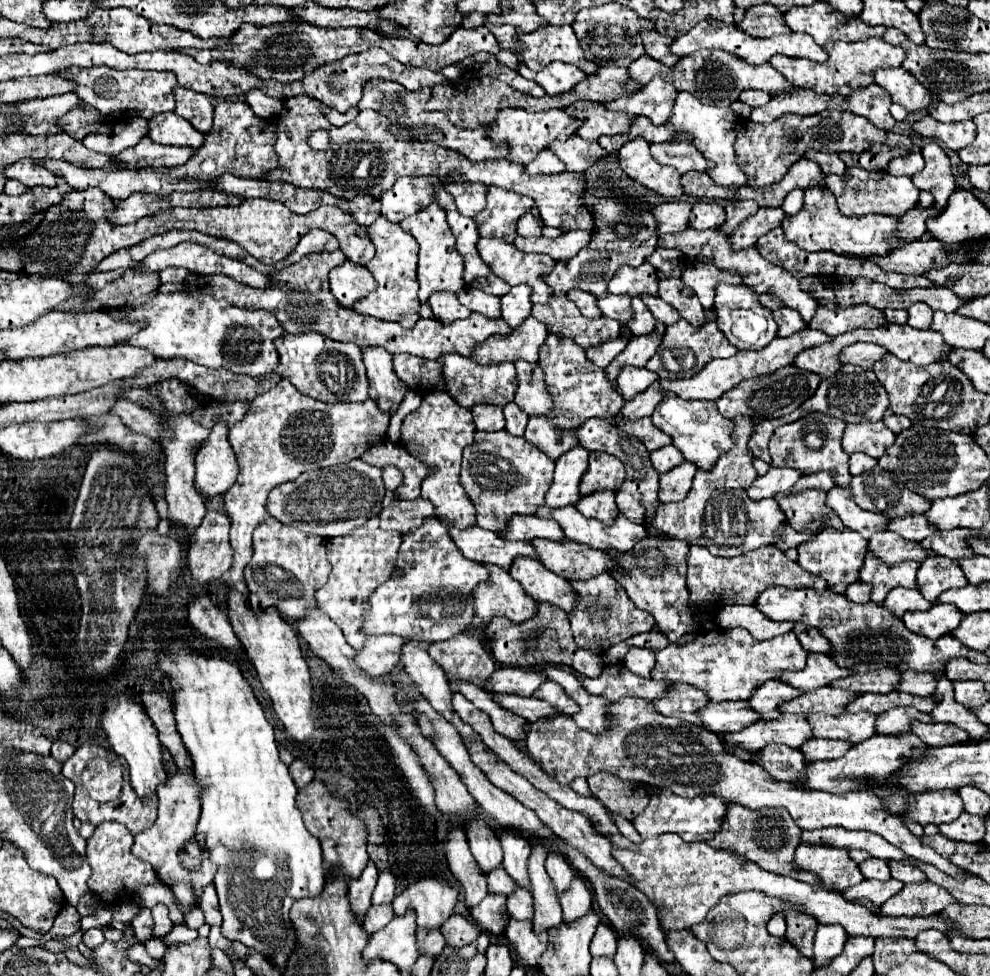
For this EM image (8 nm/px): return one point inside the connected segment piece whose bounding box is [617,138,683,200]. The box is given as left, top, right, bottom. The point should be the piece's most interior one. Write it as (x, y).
(635, 159)

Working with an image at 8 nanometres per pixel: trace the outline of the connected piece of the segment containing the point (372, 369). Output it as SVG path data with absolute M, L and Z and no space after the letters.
M363 348L363 362L367 366L369 396L377 400L377 406L391 416L397 412L401 400L409 392L405 384L393 372L393 356L385 348Z

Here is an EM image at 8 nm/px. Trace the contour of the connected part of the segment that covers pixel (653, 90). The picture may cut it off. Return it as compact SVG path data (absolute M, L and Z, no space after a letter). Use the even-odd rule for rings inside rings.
M653 78L645 88L641 88L633 96L623 96L613 102L603 102L613 112L625 112L631 116L645 116L653 124L665 124L671 118L671 110L675 104L677 90L673 84Z

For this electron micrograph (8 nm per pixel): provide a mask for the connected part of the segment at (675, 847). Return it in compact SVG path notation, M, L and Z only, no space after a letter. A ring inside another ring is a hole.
M661 834L647 838L639 844L639 850L623 850L613 846L613 858L629 872L633 884L645 892L645 896L663 906L661 926L665 932L671 930L689 930L693 924L705 920L707 912L719 904L721 896L729 896L741 890L761 890L767 896L789 900L791 904L799 906L805 914L813 916L821 924L839 924L851 936L901 936L901 938L915 938L919 932L935 928L945 930L945 922L937 920L937 916L877 916L869 908L861 904L847 902L841 892L831 892L819 886L811 886L787 876L777 876L771 872L761 870L757 864L743 862L735 852L715 850L707 842L683 842L677 834Z

